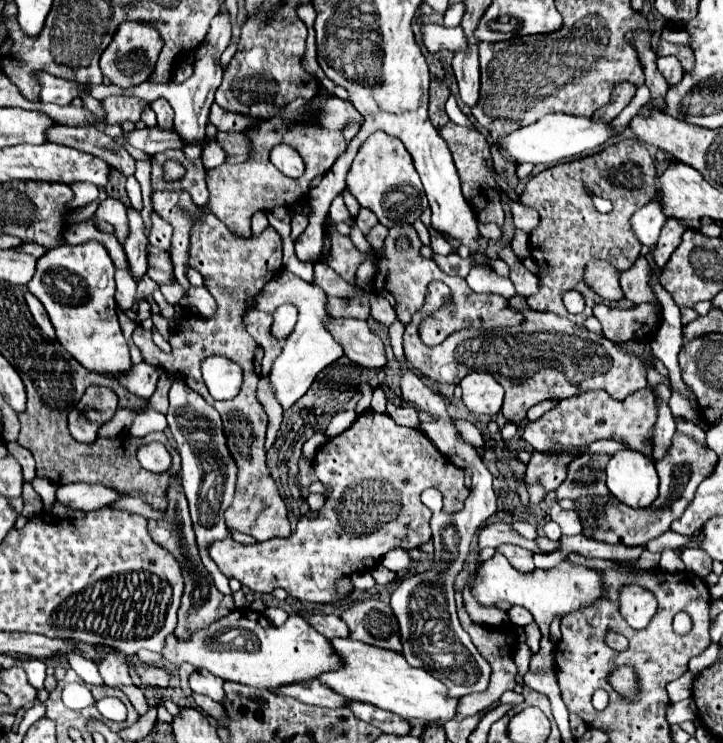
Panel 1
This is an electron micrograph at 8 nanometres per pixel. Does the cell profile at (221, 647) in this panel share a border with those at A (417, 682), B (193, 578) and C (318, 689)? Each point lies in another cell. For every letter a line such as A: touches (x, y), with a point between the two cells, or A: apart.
A: touches (337, 658)
B: touches (202, 627)
C: touches (292, 682)

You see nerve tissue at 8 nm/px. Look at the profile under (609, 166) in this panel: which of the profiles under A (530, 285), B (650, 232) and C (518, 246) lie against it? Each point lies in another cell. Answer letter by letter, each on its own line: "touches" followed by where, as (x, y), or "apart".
A: touches (539, 288)
B: touches (632, 218)
C: touches (529, 245)

